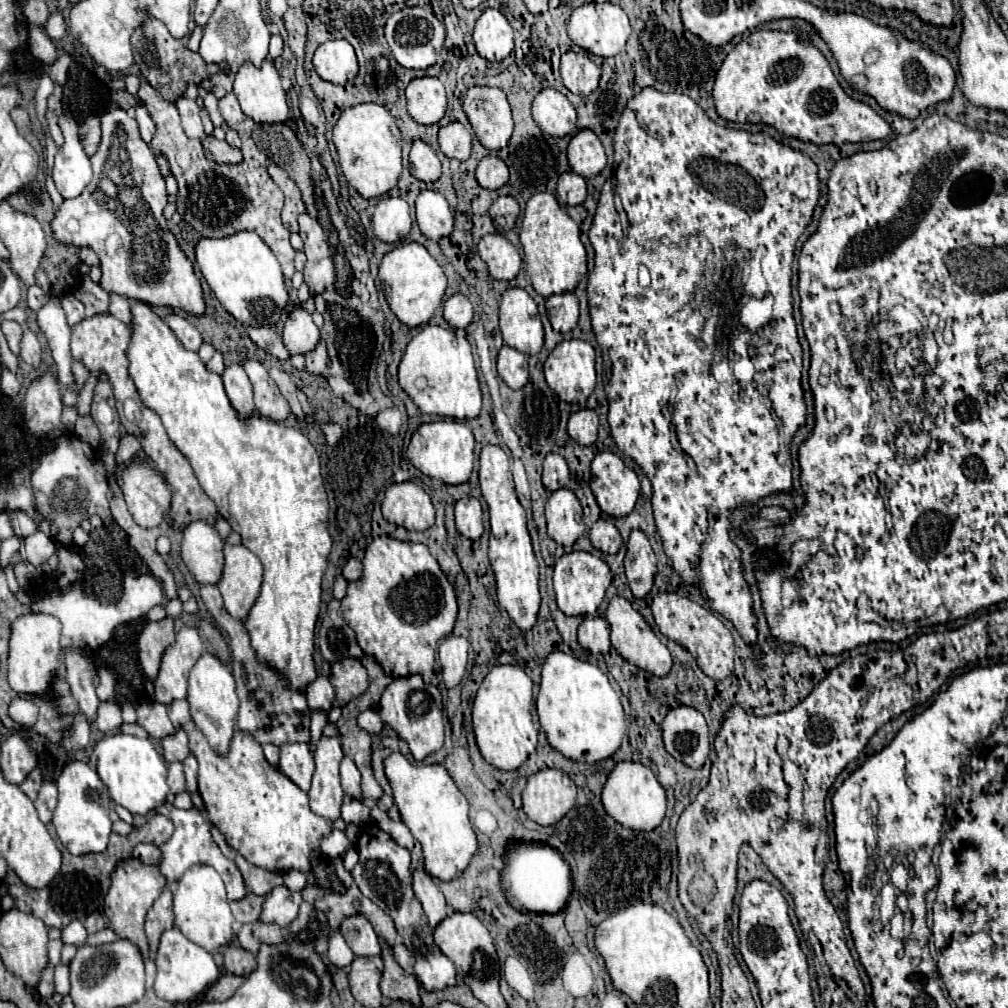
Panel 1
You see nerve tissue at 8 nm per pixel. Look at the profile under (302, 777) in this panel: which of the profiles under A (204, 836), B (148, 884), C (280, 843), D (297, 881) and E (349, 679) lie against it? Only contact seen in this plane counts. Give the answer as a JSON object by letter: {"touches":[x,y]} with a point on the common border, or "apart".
{"A":"apart","B":"apart","C":{"touches":[291,780]},"D":"apart","E":"apart"}

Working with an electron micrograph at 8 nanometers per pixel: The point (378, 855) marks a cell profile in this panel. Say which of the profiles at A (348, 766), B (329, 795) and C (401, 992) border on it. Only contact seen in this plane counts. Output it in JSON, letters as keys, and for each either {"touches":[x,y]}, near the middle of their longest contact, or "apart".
{"A":"apart","B":"apart","C":{"touches":[417,979]}}

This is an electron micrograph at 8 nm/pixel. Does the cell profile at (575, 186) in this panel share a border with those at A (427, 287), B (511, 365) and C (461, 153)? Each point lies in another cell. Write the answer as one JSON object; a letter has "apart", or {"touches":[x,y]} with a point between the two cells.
{"A":"apart","B":"apart","C":"apart"}

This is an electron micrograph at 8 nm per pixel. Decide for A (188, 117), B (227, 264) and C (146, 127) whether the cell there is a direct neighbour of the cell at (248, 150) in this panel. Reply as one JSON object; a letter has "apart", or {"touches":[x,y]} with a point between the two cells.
{"A":{"touches":[182,127]},"B":{"touches":[259,237]},"C":{"touches":[151,119]}}

